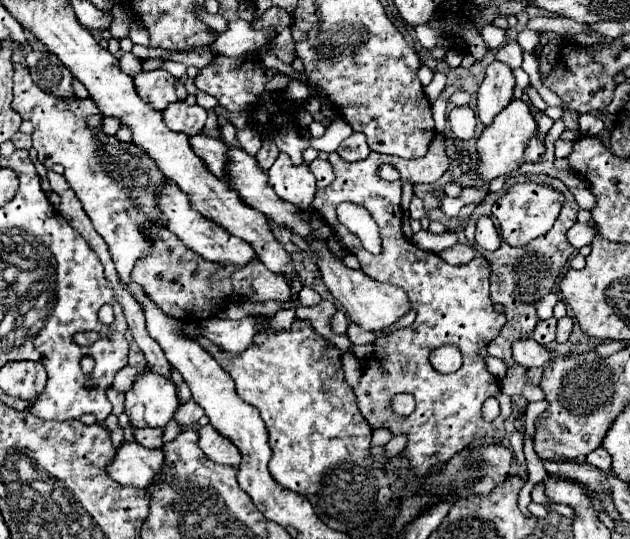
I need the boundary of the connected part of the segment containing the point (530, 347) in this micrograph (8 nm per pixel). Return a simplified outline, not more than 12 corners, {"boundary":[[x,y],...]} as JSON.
{"boundary":[[532,338],[516,340],[512,356],[526,368],[544,368],[550,350]]}

